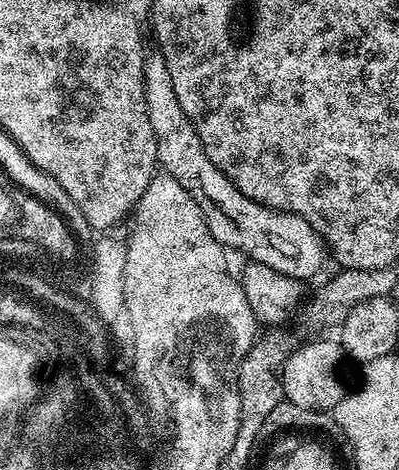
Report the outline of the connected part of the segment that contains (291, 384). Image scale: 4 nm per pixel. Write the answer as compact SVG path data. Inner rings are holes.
M315 339L301 347L296 346L288 355L280 371L285 400L292 401L306 413L325 411L331 413L348 395L347 367L343 344L331 339ZM332 339L332 340L331 340ZM344 363L344 364L343 364Z

